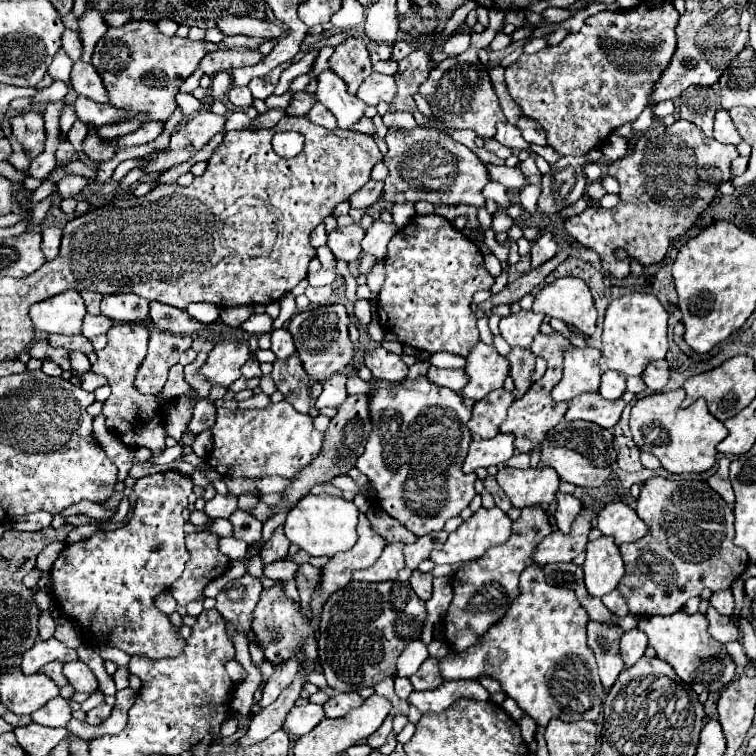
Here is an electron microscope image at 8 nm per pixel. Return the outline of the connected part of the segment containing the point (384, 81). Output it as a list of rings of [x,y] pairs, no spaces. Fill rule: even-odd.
[[[380,73],[368,75],[368,79],[364,79],[364,83],[360,85],[360,89],[356,93],[356,97],[360,101],[364,101],[366,105],[378,105],[380,101],[390,103],[390,99],[394,99],[394,95],[396,95],[394,77],[380,75]]]

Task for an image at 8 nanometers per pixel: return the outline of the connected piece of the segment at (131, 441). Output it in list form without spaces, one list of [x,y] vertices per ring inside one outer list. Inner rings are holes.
[[[114,323],[112,331],[108,333],[108,345],[98,353],[98,361],[89,371],[96,375],[104,375],[108,379],[108,385],[112,389],[112,395],[104,401],[102,415],[106,417],[106,429],[126,447],[148,447],[152,453],[154,449],[164,447],[164,441],[168,437],[164,427],[164,409],[172,405],[172,399],[162,399],[160,395],[142,395],[134,387],[134,379],[138,373],[140,363],[146,357],[148,347],[148,327],[140,323]],[[142,429],[144,431],[136,431]]]

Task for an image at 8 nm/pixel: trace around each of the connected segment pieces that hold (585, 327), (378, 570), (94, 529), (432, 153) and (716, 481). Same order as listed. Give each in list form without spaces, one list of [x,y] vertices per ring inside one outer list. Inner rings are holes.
[[[560,277],[546,285],[534,299],[536,313],[562,319],[590,337],[596,327],[596,307],[588,285],[576,277]]]
[[[390,543],[384,547],[380,559],[364,569],[364,571],[354,571],[352,579],[356,581],[390,581],[398,579],[398,571],[404,567],[404,555],[402,555],[402,543]]]
[[[82,525],[75,527],[68,535],[66,542],[72,544],[90,537],[94,533],[100,532],[101,529],[94,525]]]
[[[390,127],[386,133],[386,145],[388,153],[384,155],[384,165],[388,167],[388,177],[384,181],[384,199],[390,203],[418,203],[418,201],[430,201],[436,207],[438,205],[460,205],[468,203],[474,207],[484,205],[482,197],[482,187],[490,181],[486,165],[462,143],[456,143],[450,135],[438,133],[436,129],[424,129],[424,127],[414,127],[414,129],[398,129]]]
[[[722,457],[718,461],[718,471],[708,479],[708,485],[728,503],[732,505],[734,503],[734,493],[732,493],[732,485],[730,485],[730,479],[728,479],[728,465],[730,465],[730,459]]]

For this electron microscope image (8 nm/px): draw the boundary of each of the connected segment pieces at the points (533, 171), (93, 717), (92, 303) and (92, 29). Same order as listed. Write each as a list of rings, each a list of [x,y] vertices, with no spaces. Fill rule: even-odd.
[[[526,159],[526,161],[520,163],[518,167],[520,167],[520,171],[524,173],[524,177],[526,177],[528,183],[540,183],[540,181],[542,181],[542,175],[540,175],[534,159]]]
[[[102,703],[102,705],[94,707],[92,711],[88,711],[84,721],[86,721],[88,725],[100,725],[100,723],[104,723],[104,721],[110,717],[110,711],[112,711],[112,707],[106,705],[106,703]]]
[[[82,291],[80,295],[82,295],[84,303],[86,303],[88,313],[90,315],[98,315],[100,313],[100,299],[102,299],[102,295],[100,293],[92,293],[92,291]]]
[[[90,7],[80,19],[78,19],[78,25],[80,25],[80,35],[82,35],[82,43],[84,43],[84,53],[82,53],[82,59],[92,59],[92,51],[94,51],[94,45],[96,41],[106,33],[108,25],[104,23],[104,17],[98,9]]]

